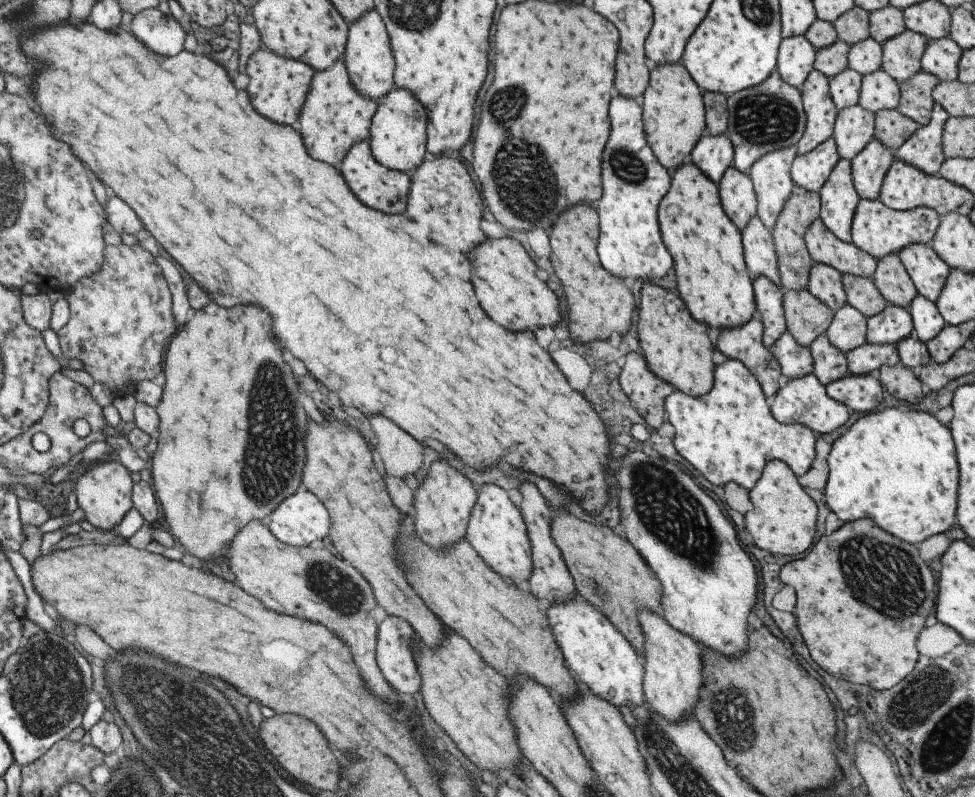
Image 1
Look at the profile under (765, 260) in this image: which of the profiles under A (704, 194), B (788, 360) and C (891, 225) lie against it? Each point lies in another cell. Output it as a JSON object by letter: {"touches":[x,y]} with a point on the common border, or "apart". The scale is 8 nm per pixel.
{"A":{"touches":[742,256]},"B":"apart","C":"apart"}

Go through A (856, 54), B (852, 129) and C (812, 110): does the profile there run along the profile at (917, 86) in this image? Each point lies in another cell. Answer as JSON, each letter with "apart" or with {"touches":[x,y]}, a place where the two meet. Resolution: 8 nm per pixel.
{"A":"apart","B":"apart","C":"apart"}

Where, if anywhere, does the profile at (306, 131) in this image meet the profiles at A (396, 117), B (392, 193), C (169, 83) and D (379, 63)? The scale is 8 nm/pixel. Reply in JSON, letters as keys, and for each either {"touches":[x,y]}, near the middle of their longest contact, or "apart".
{"A":{"touches":[370,120]},"B":{"touches":[348,149]},"C":{"touches":[310,156]},"D":{"touches":[352,83]}}

